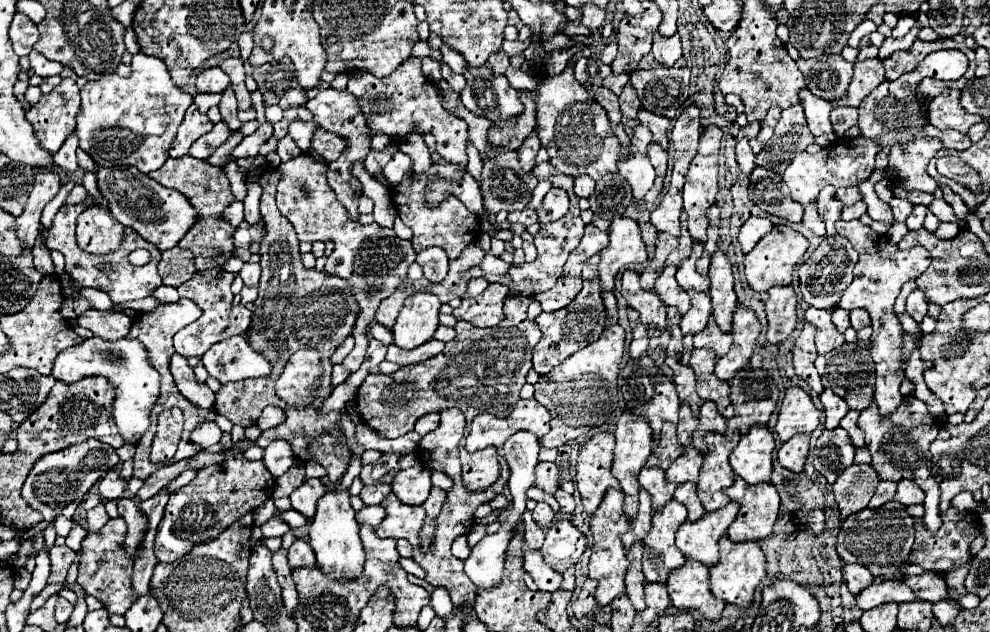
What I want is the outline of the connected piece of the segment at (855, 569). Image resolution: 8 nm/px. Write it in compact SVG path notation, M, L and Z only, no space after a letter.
M845 565L843 567L843 577L847 581L847 587L853 595L859 595L865 587L869 587L873 583L873 575L869 573L867 567L861 565Z

